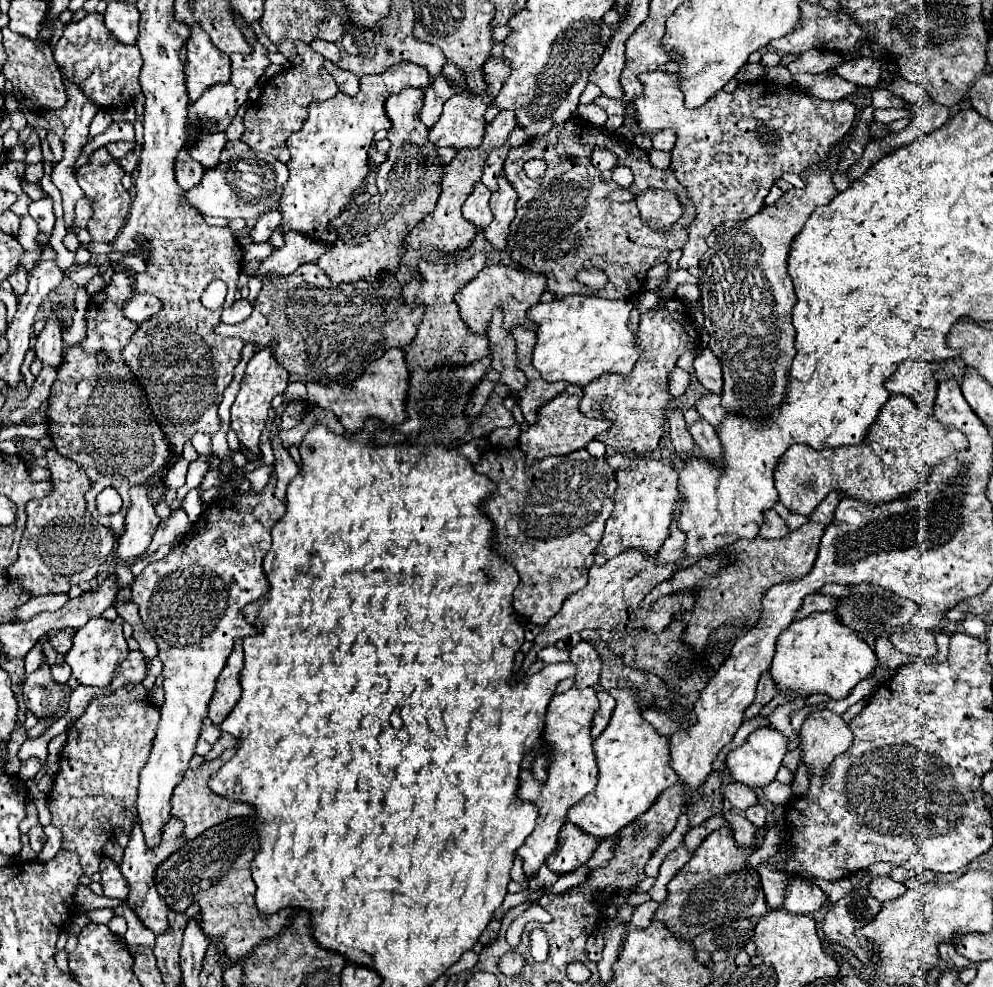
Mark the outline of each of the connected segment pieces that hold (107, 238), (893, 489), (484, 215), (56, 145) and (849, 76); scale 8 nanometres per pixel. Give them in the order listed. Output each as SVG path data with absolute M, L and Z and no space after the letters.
M97 148L89 162L77 168L77 182L85 192L85 198L91 200L93 206L93 216L87 224L87 230L93 238L93 242L105 242L111 244L115 240L115 236L119 234L119 230L125 224L125 218L129 214L129 206L131 206L131 196L129 192L121 186L121 178L125 172L121 172L121 166L117 164L117 160L109 154L107 148Z
M889 396L861 446L839 446L825 452L813 450L809 444L791 446L775 466L775 488L779 500L791 512L805 516L809 516L831 490L847 492L845 496L863 502L889 502L915 492L939 460L963 448L967 448L967 440L961 430L949 428L935 416L921 412L909 396Z
M477 182L475 190L463 204L463 216L467 220L471 220L475 226L485 228L493 220L493 212L489 208L489 198L491 198L491 192L487 190L487 186Z
M48 131L45 138L49 142L51 150L54 154L55 159L56 159L56 162L60 162L63 157L63 150L64 150L63 142L53 131Z
M857 58L857 60L849 60L843 62L837 70L835 70L841 78L857 84L857 86L879 86L881 78L879 78L879 60L875 58Z

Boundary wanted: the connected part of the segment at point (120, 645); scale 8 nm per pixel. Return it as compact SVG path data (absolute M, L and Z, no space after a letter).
M103 616L89 620L73 636L73 646L65 654L65 662L71 666L73 676L87 686L107 686L119 670L119 664L127 658L129 646L123 636L123 628L117 622L105 620Z

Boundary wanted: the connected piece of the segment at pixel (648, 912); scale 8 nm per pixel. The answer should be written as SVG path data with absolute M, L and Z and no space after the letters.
M649 900L649 902L641 904L639 908L635 908L633 918L631 918L631 926L645 928L653 920L653 914L655 914L657 908L659 908L659 902L655 902L655 900Z

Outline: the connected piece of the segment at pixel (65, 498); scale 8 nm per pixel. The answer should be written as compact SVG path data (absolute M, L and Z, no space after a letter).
M55 448L47 450L47 462L49 462L49 470L53 474L53 490L41 498L41 500L31 500L27 504L27 526L23 530L23 538L19 544L19 558L15 564L11 564L7 568L7 578L9 582L17 582L23 590L27 590L31 596L41 596L41 594L67 594L71 590L71 586L83 582L83 580L91 580L97 572L99 566L105 562L105 558L111 554L113 544L115 544L115 536L109 528L97 524L97 522L81 522L77 524L75 518L77 516L91 516L87 512L85 506L85 492L89 490L89 480L87 474L69 458L63 458Z

